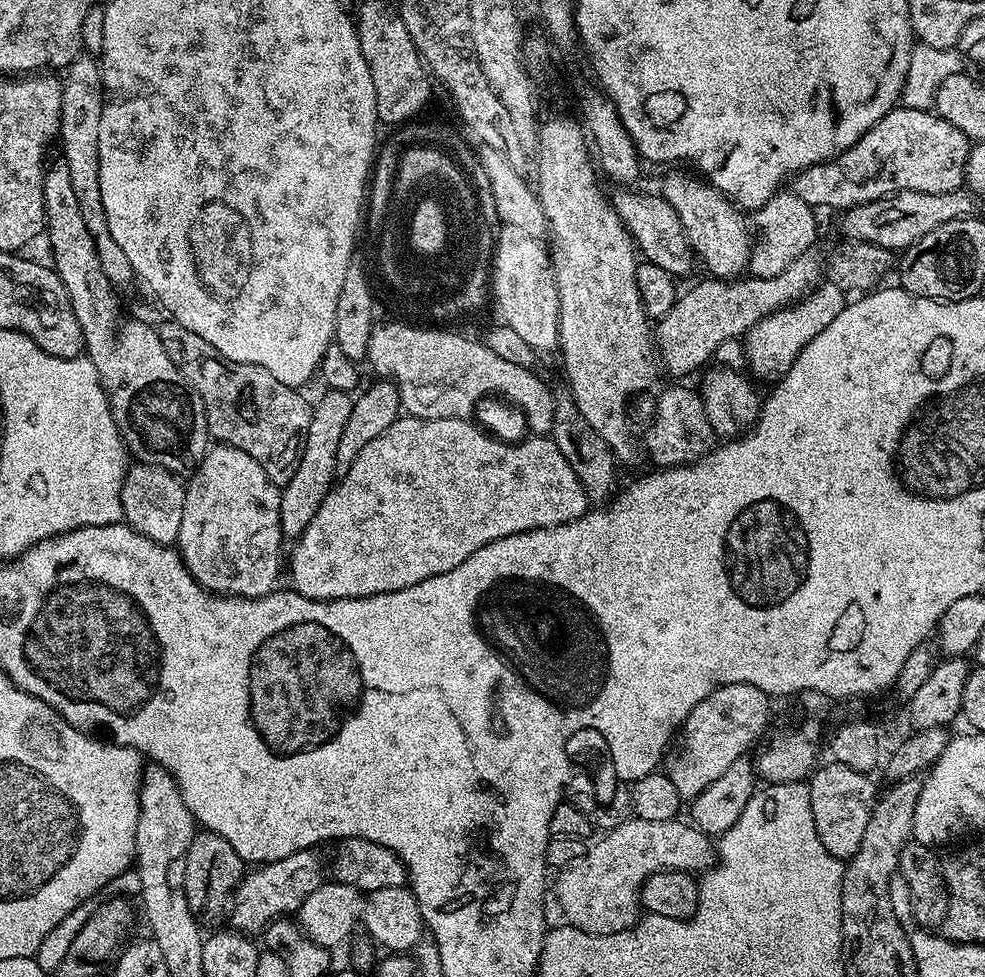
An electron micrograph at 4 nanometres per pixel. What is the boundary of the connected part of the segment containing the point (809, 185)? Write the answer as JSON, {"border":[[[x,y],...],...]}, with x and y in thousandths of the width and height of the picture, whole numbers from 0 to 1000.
{"border":[[[911,108],[905,111],[883,134],[875,137],[875,141],[871,141],[867,149],[863,149],[846,164],[840,164],[809,176],[803,181],[802,195],[827,215],[834,215],[834,213],[860,215],[872,209],[887,207],[896,201],[909,201],[912,197],[935,197],[936,199],[974,197],[979,188],[984,150],[983,139],[977,137],[973,129],[964,129],[964,125],[951,119],[949,114]]]}

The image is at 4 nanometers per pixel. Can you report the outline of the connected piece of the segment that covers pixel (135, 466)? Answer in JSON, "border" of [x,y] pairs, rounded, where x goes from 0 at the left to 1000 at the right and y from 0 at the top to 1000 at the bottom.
{"border":[[[135,474],[126,486],[126,496],[122,503],[125,535],[140,547],[152,551],[161,557],[179,557],[181,538],[185,538],[185,518],[189,495],[180,484],[170,483],[151,475]]]}

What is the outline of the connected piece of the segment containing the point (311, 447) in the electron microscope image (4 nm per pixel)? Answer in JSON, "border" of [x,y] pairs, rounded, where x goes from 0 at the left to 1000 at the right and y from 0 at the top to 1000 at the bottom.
{"border":[[[332,398],[330,404],[320,412],[312,441],[311,452],[307,463],[307,470],[298,488],[285,501],[283,514],[283,536],[289,552],[299,553],[310,545],[323,520],[330,512],[337,495],[342,490],[343,455],[347,450],[347,443],[351,440],[352,429],[358,420],[358,404],[354,401]]]}

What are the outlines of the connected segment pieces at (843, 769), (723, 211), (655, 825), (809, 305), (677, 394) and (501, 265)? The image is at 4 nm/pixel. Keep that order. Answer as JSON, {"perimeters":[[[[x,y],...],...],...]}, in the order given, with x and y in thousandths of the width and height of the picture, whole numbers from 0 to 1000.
{"perimeters":[[[[834,781],[819,799],[822,829],[826,829],[826,850],[830,850],[830,858],[835,858],[835,866],[839,866],[844,876],[860,882],[871,866],[875,866],[875,854],[879,854],[879,841],[883,841],[891,807],[885,803],[884,793],[863,788],[863,784],[840,781]]],[[[698,176],[676,177],[668,192],[669,200],[684,211],[706,265],[710,269],[712,266],[719,277],[716,279],[723,285],[750,284],[760,273],[765,249],[764,234],[758,226],[755,227],[756,218],[734,197],[730,197],[718,183]]],[[[641,837],[635,843],[626,842],[605,865],[598,867],[587,878],[587,882],[579,882],[579,886],[568,889],[564,901],[564,921],[573,932],[578,947],[601,958],[627,956],[637,950],[643,950],[652,937],[650,909],[666,893],[697,893],[714,895],[727,883],[729,868],[721,857],[702,841],[693,838],[677,839],[676,841],[660,841],[649,837]]],[[[837,289],[815,303],[809,311],[803,311],[802,314],[771,328],[758,340],[754,349],[758,380],[763,380],[762,384],[769,390],[787,391],[797,385],[816,355],[826,350],[826,346],[830,346],[830,342],[835,342],[835,338],[839,338],[839,334],[843,334],[851,321],[855,321],[858,310],[858,299],[851,293]]],[[[678,397],[666,409],[666,423],[662,426],[662,435],[654,442],[652,459],[658,462],[663,476],[671,480],[686,479],[690,475],[704,475],[722,463],[729,447],[717,428],[717,416],[710,400],[703,397]]],[[[512,235],[507,238],[502,265],[498,269],[497,299],[508,314],[507,327],[527,342],[534,349],[534,354],[543,356],[545,361],[552,362],[555,356],[563,357],[569,347],[569,310],[566,309],[566,293],[560,275],[560,263],[557,255],[550,252],[547,245],[535,242],[525,235]]]]}

